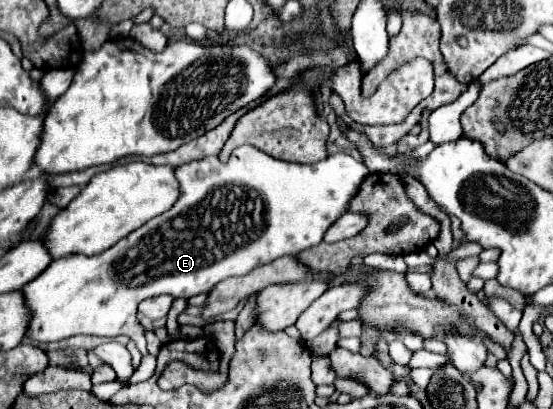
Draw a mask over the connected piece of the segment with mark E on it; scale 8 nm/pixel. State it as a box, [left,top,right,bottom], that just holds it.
[23,145,369,355]

